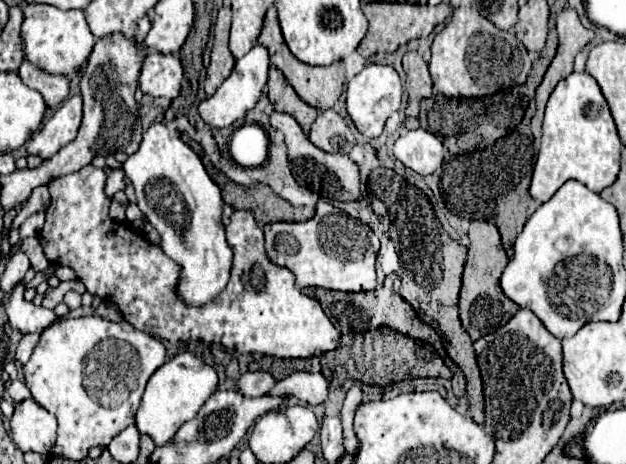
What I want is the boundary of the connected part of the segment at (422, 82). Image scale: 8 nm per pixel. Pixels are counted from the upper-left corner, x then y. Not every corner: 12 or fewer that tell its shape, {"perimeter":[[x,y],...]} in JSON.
{"perimeter":[[407,56],[405,114],[417,118],[419,102],[433,94],[427,62]]}

